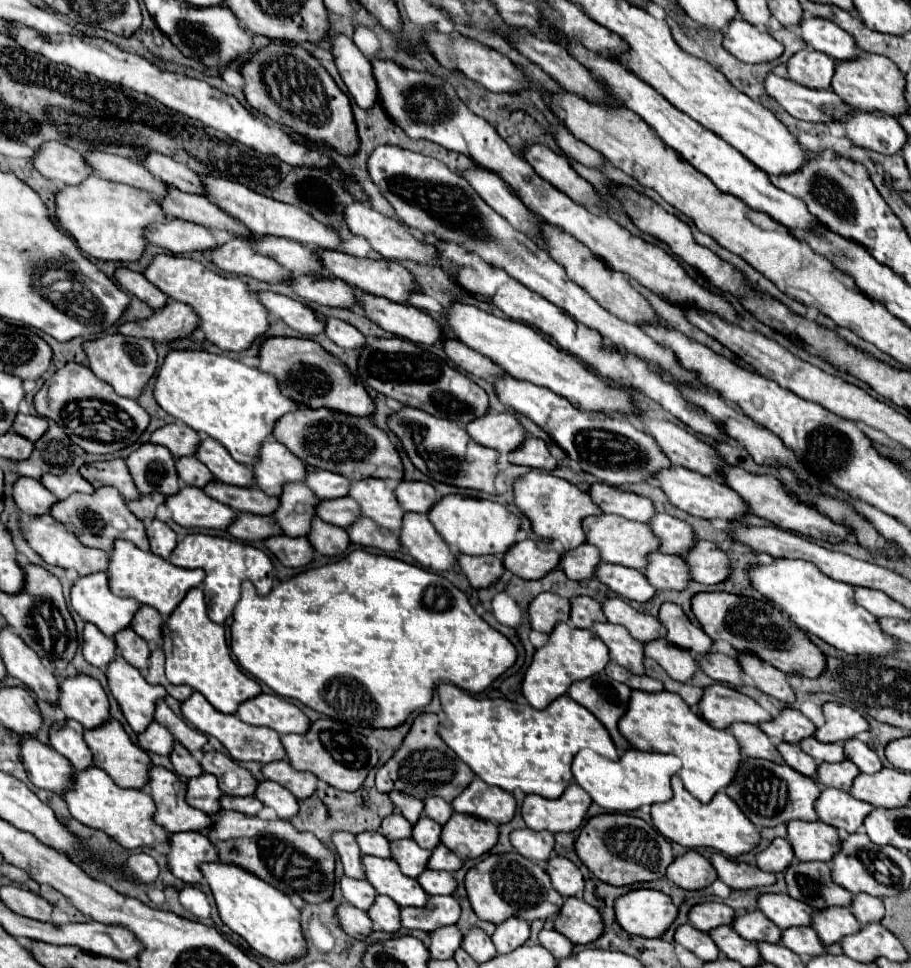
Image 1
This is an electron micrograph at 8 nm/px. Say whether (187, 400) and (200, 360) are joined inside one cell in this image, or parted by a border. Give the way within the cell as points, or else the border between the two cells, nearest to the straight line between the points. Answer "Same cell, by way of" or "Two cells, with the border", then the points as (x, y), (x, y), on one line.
Same cell, by way of (197, 396)

